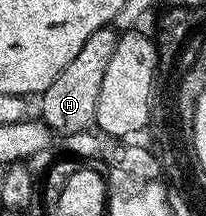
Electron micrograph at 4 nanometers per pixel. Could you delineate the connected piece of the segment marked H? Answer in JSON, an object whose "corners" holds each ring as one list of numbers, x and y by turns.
{"corners":[[110,25,102,26,89,40,85,40,81,52,61,68,61,76,49,84,49,88,41,96,43,102,42,121,56,135,68,136,90,131,97,112,97,96,101,96,101,80,105,76,105,67,113,57,113,48,117,48,119,34]]}

